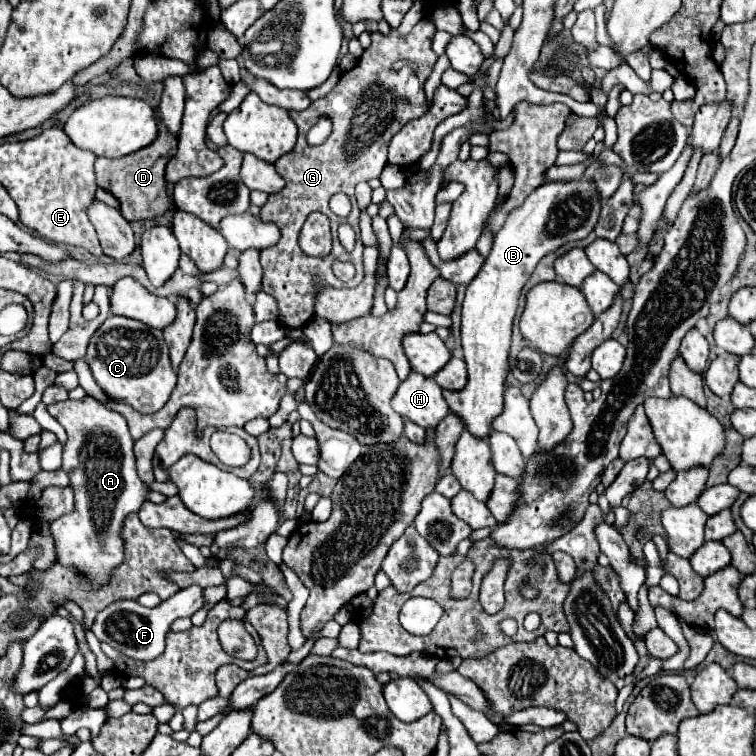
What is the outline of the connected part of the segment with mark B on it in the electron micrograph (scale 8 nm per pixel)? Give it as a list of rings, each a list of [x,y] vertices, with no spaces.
[[[553,181],[545,183],[525,199],[519,209],[513,209],[505,227],[495,235],[493,249],[485,259],[477,277],[467,285],[463,301],[461,343],[465,347],[465,363],[469,371],[467,387],[461,391],[443,391],[451,413],[461,417],[465,429],[477,439],[491,433],[493,419],[503,411],[505,379],[509,373],[511,327],[519,307],[519,295],[529,281],[541,257],[557,251],[569,241],[585,239],[599,217],[601,201],[595,183],[589,181]]]

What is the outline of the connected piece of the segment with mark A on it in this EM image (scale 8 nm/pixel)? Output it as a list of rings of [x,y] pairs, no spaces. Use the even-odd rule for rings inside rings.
[[[93,397],[53,403],[47,411],[67,431],[63,469],[75,491],[73,513],[51,523],[57,559],[61,565],[87,575],[95,587],[101,587],[111,577],[111,569],[123,561],[123,541],[119,537],[123,519],[139,511],[149,489],[137,475],[133,439],[123,415],[107,409]]]

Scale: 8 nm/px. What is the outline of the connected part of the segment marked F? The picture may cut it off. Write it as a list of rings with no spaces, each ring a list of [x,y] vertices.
[[[197,585],[177,591],[167,601],[161,601],[155,609],[147,609],[147,607],[139,605],[137,601],[113,601],[109,607],[105,607],[97,615],[91,631],[95,633],[95,637],[99,641],[109,643],[113,649],[121,651],[123,655],[137,659],[137,661],[151,661],[165,651],[165,635],[167,635],[171,623],[179,617],[191,617],[195,611],[199,611],[203,607],[205,607],[203,589]]]

